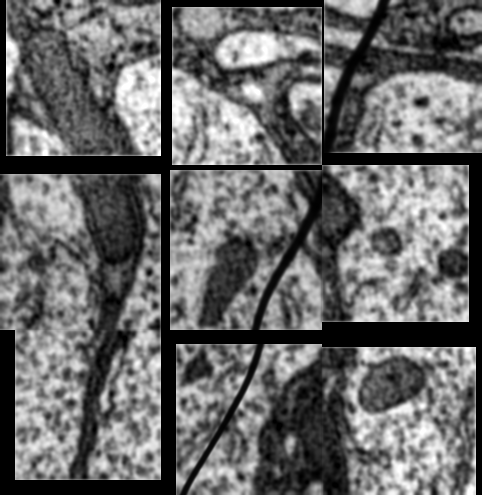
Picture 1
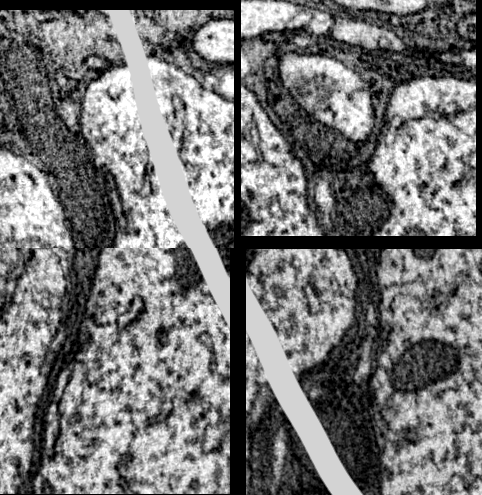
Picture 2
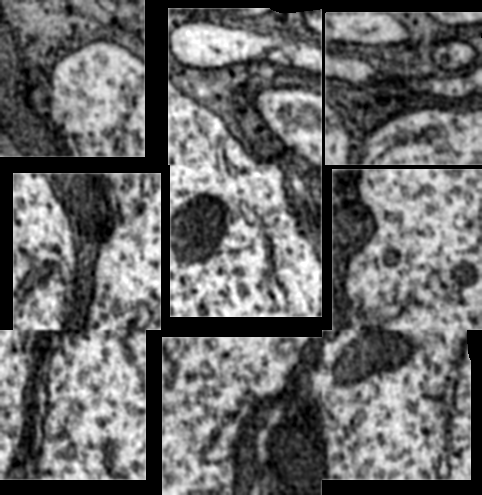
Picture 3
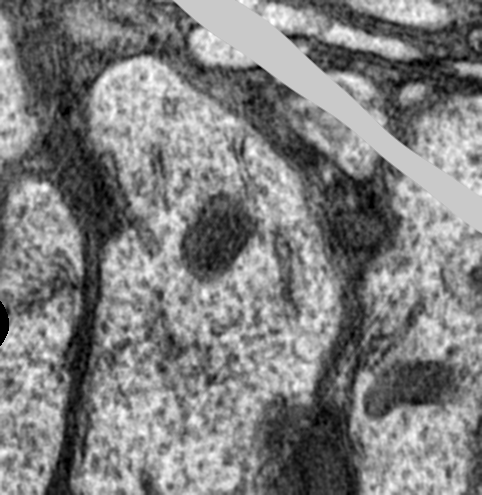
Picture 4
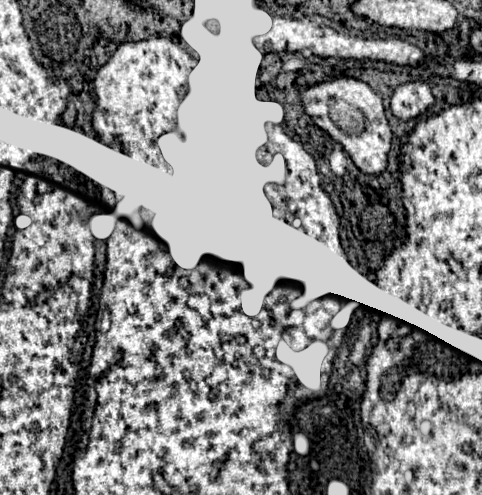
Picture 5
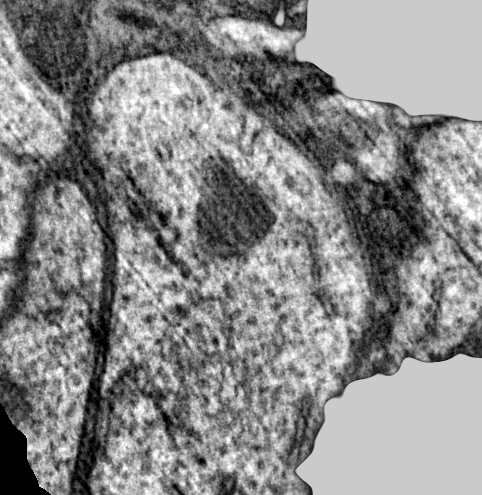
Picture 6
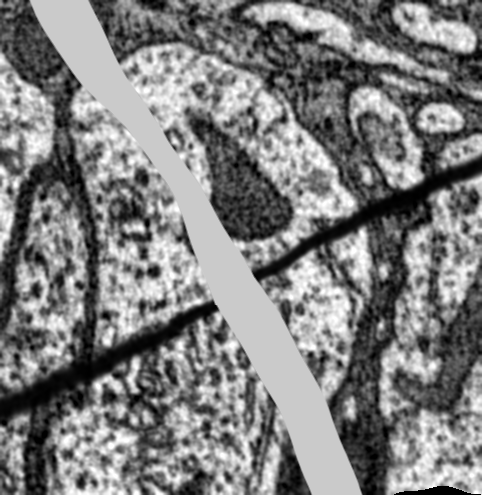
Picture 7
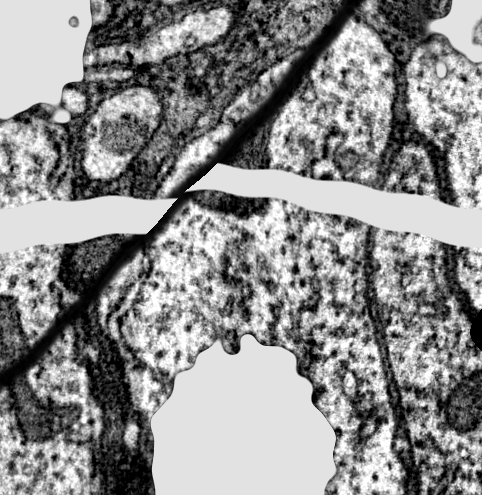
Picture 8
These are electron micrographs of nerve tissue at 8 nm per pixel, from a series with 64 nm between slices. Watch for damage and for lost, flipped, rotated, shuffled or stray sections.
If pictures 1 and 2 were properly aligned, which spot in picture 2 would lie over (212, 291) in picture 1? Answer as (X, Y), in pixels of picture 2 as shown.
(172, 284)

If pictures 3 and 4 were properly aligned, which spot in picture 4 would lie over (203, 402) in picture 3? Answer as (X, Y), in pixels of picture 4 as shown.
(225, 402)

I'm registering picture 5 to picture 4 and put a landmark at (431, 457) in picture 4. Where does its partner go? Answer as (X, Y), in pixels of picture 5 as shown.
(446, 434)

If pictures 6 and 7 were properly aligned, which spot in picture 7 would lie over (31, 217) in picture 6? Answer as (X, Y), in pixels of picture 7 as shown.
(16, 217)

